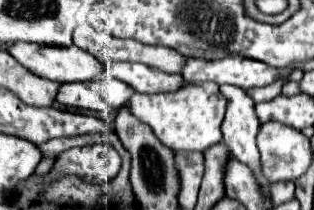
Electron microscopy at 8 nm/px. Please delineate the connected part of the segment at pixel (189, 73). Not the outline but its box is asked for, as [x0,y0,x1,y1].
[182,55,280,89]

